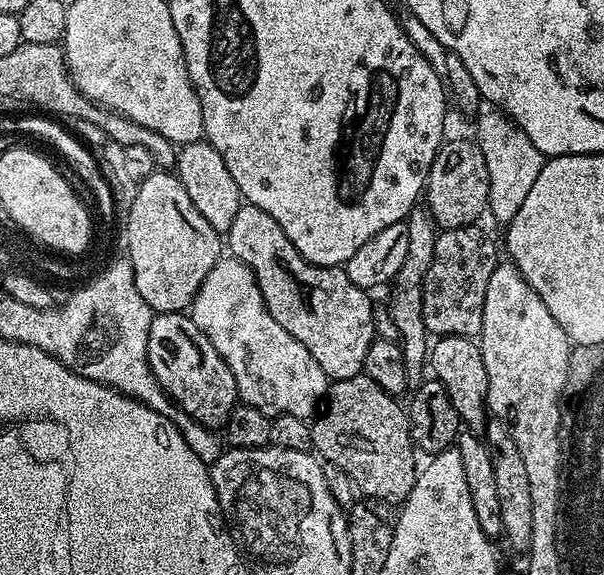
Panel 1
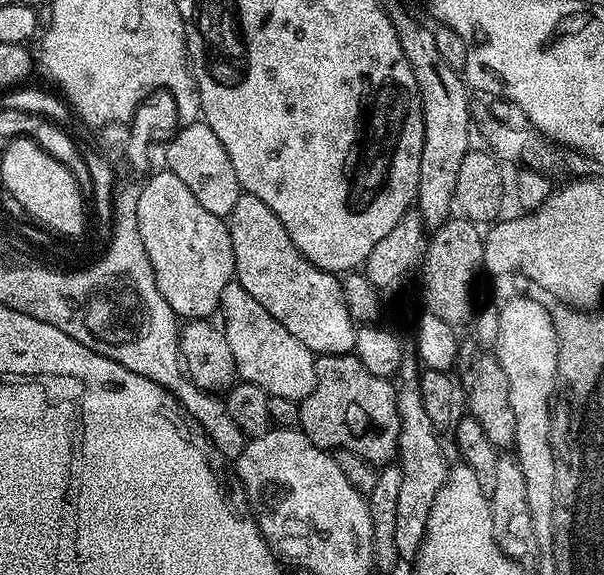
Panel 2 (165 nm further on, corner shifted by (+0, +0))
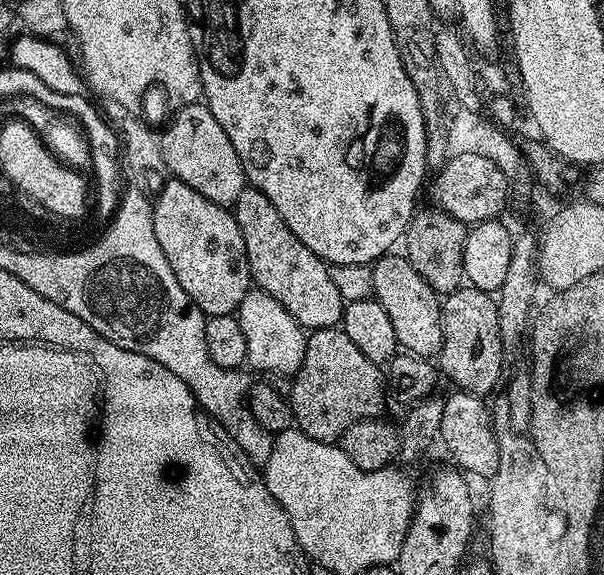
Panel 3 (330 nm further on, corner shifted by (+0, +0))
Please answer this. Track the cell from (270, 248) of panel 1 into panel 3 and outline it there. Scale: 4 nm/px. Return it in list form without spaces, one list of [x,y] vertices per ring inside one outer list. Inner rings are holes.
[[[245,186],[236,199],[234,215],[238,230],[242,230],[242,242],[246,242],[253,285],[270,294],[270,298],[278,298],[305,330],[337,327],[343,321],[346,301],[340,297],[330,278],[329,265],[320,260],[310,246],[298,242],[294,230],[290,230],[290,226],[282,222],[282,214],[274,210],[274,202],[257,188]]]

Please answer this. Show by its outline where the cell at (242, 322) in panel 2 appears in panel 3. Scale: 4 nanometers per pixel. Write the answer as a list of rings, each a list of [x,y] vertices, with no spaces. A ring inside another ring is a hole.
[[[251,287],[242,298],[235,318],[242,326],[242,335],[246,337],[247,363],[253,364],[262,374],[272,373],[291,377],[302,366],[308,341],[306,330],[289,314],[286,306],[278,298],[270,298],[261,288]]]

